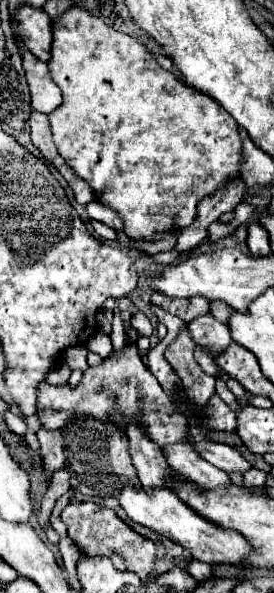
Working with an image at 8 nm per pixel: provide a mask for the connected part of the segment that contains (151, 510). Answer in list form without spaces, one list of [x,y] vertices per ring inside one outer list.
[[[126,483],[120,489],[118,503],[126,511],[128,519],[160,533],[162,537],[170,539],[172,543],[178,543],[178,545],[186,547],[190,551],[190,555],[198,561],[236,565],[236,563],[242,563],[242,559],[250,553],[248,541],[240,539],[240,535],[236,531],[220,529],[220,527],[210,525],[210,521],[202,521],[200,515],[192,513],[190,507],[186,507],[172,491],[168,491],[164,487],[154,487],[152,495],[148,495],[144,487],[134,487],[134,485]]]

